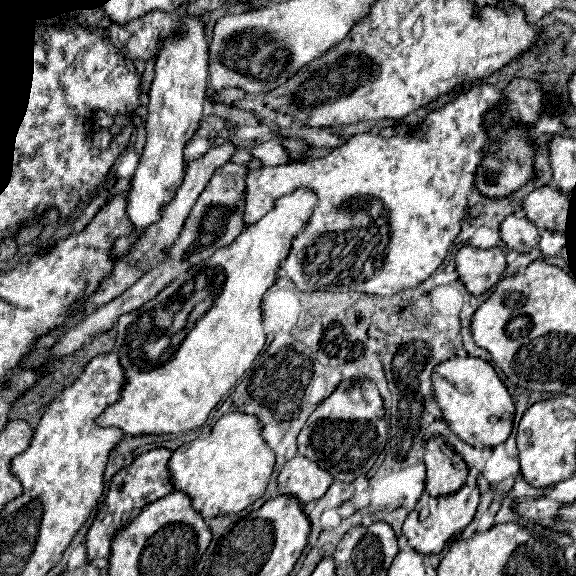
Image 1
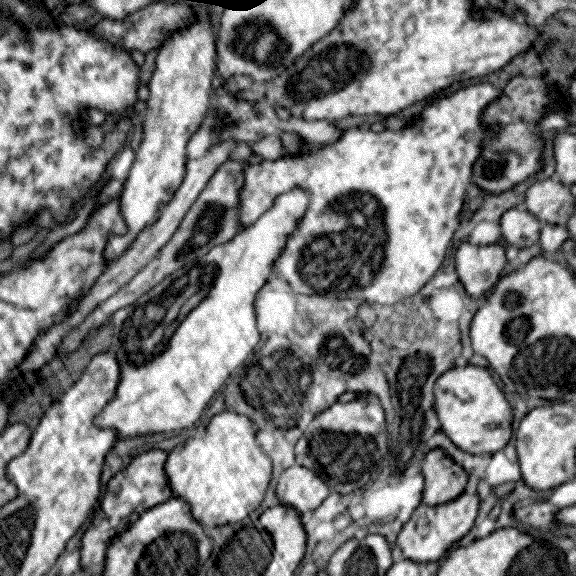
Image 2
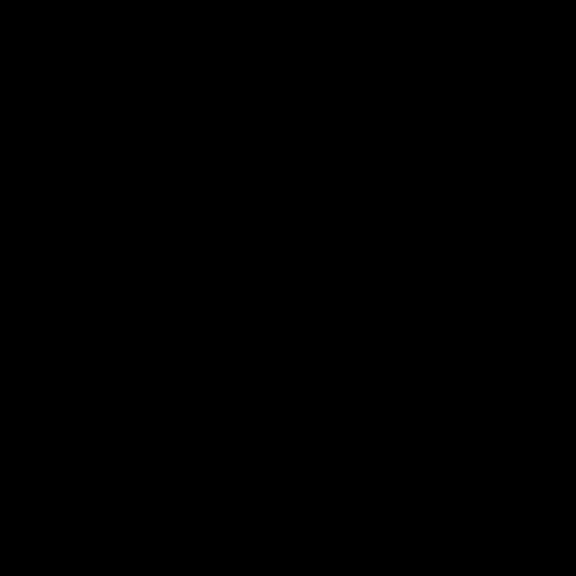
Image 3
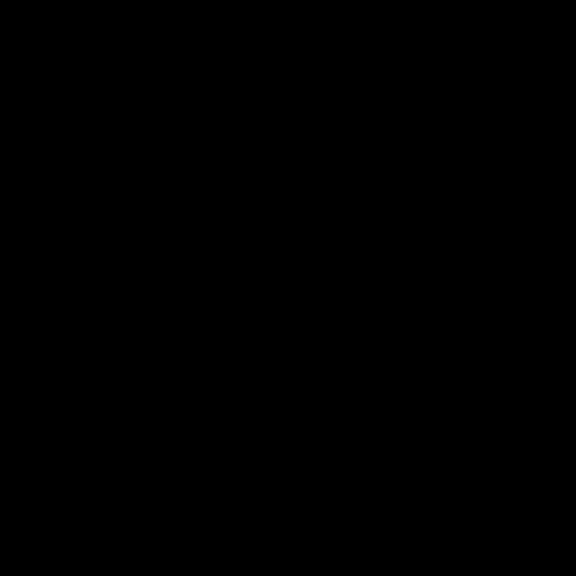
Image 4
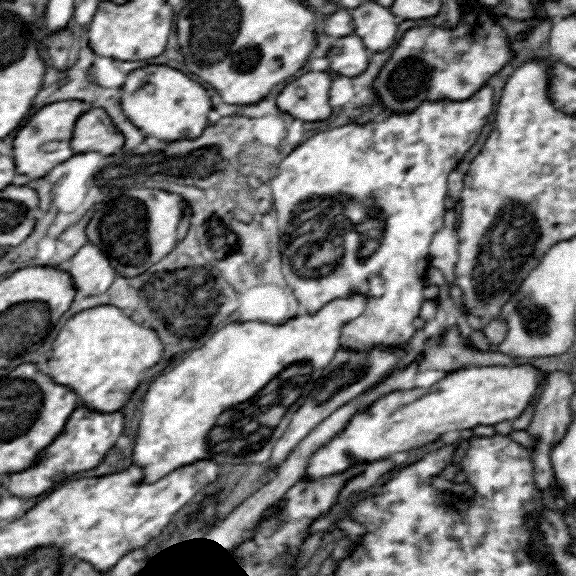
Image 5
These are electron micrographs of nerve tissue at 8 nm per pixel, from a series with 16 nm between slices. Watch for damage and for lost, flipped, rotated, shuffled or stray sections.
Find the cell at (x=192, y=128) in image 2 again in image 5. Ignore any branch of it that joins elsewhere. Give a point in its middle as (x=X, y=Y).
(x=402, y=420)

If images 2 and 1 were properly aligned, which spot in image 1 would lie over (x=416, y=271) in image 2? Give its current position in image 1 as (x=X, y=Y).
(x=416, y=268)

